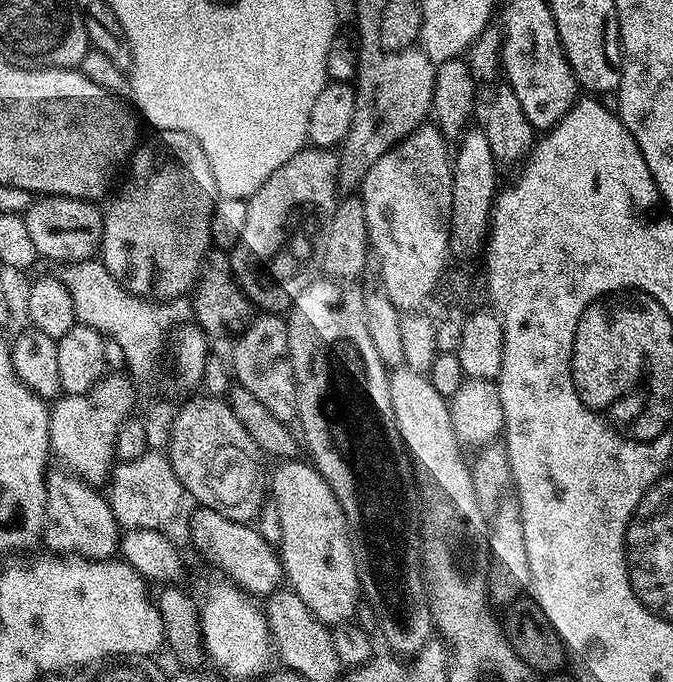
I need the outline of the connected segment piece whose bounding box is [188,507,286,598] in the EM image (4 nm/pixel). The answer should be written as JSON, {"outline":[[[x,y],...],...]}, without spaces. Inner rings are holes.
{"outline":[[[197,507],[196,513],[188,520],[188,532],[192,535],[192,544],[213,564],[221,568],[223,575],[236,587],[248,593],[253,598],[267,598],[271,592],[277,591],[285,583],[284,566],[280,562],[277,549],[268,545],[269,537],[261,532],[259,527],[251,523],[239,524],[209,508]]]}

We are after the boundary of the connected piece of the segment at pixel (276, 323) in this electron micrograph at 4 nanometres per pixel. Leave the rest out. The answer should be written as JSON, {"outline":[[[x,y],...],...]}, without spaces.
{"outline":[[[280,314],[257,315],[248,327],[235,337],[233,344],[236,344],[232,348],[232,372],[236,375],[234,377],[235,383],[250,390],[250,394],[254,394],[254,398],[258,398],[258,402],[262,402],[262,406],[266,406],[266,410],[270,410],[270,414],[274,414],[274,418],[285,422],[295,421],[298,416],[296,380],[292,377],[292,360],[288,356],[288,325],[285,317]]]}

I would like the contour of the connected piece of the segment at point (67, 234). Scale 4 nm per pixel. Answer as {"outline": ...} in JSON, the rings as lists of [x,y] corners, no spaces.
{"outline":[[[41,195],[22,213],[37,257],[57,260],[57,265],[91,260],[101,251],[105,213],[93,201],[69,196]]]}

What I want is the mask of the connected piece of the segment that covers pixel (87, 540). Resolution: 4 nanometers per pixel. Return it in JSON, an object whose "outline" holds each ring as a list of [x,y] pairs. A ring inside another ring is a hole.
{"outline":[[[67,470],[49,471],[46,476],[46,518],[42,544],[49,553],[86,556],[89,560],[111,560],[120,551],[122,529],[116,524],[107,495],[99,487],[87,484]]]}

